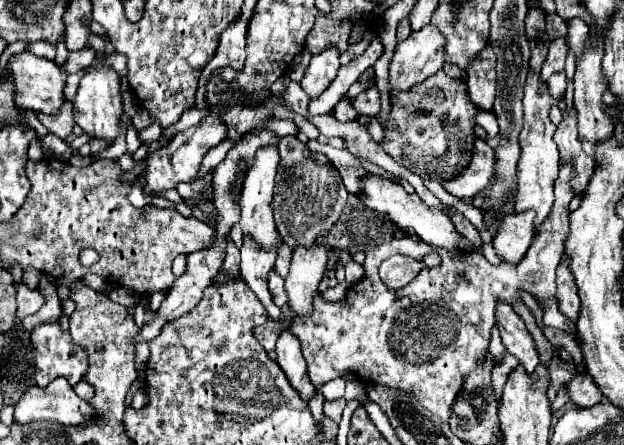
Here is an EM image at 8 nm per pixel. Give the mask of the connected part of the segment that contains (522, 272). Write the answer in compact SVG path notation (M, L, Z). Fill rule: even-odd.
M570 163L560 167L560 175L554 185L556 201L552 205L550 215L546 221L540 225L534 243L530 245L528 253L518 265L510 263L500 263L498 267L490 265L482 253L472 251L474 247L470 243L464 245L464 255L456 259L450 251L440 249L442 263L436 269L422 269L406 287L402 289L390 289L382 283L378 277L378 265L384 261L384 257L392 255L410 255L414 259L422 259L426 253L432 251L430 245L426 245L420 239L410 239L410 237L400 237L400 239L390 239L366 253L364 261L364 279L356 283L354 287L348 289L346 297L338 303L326 301L322 295L314 297L314 311L310 317L296 317L290 323L290 333L300 341L302 345L302 355L306 359L306 373L312 381L312 385L318 389L326 381L332 381L336 377L342 377L346 371L350 371L354 377L362 381L378 381L382 385L394 385L394 389L402 389L410 393L416 401L422 401L426 409L432 413L438 413L442 421L450 419L450 401L458 395L458 389L462 389L462 377L478 365L478 357L488 349L490 345L490 329L494 325L494 313L498 303L512 303L520 299L522 291L528 291L536 297L543 309L543 325L560 329L568 335L572 335L578 341L576 333L576 323L572 323L568 317L564 317L558 311L556 303L556 267L562 259L564 253L564 241L568 237L568 225L570 225L570 215L568 215L568 203L572 199L572 187L570 187Z

